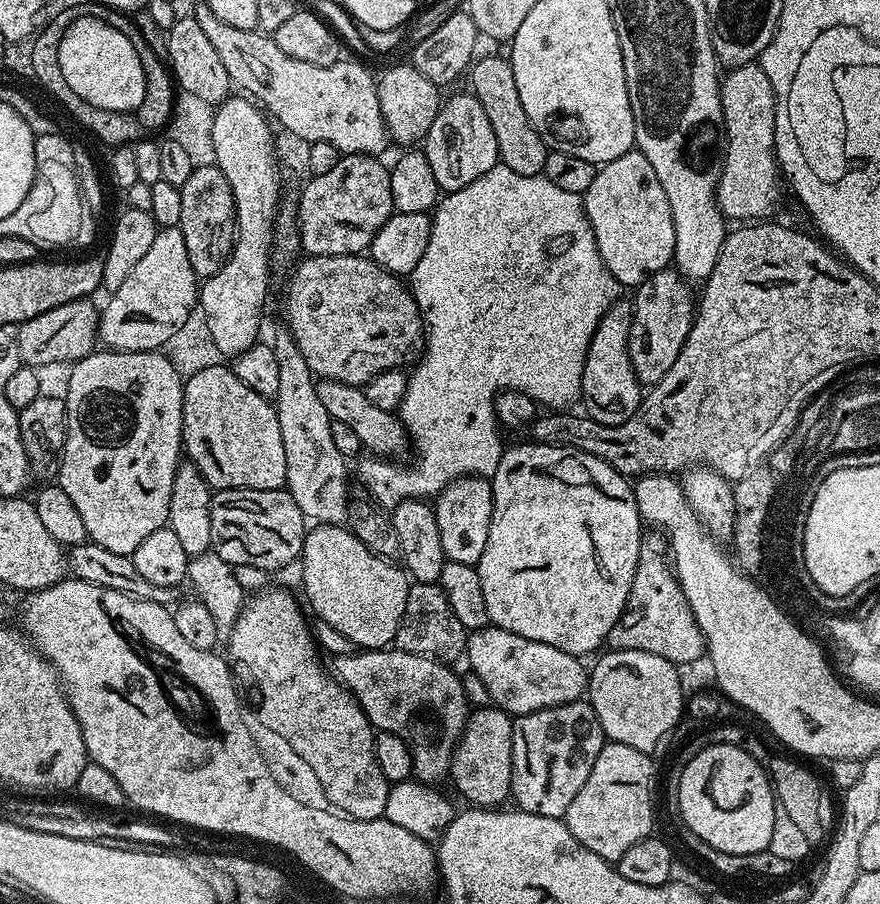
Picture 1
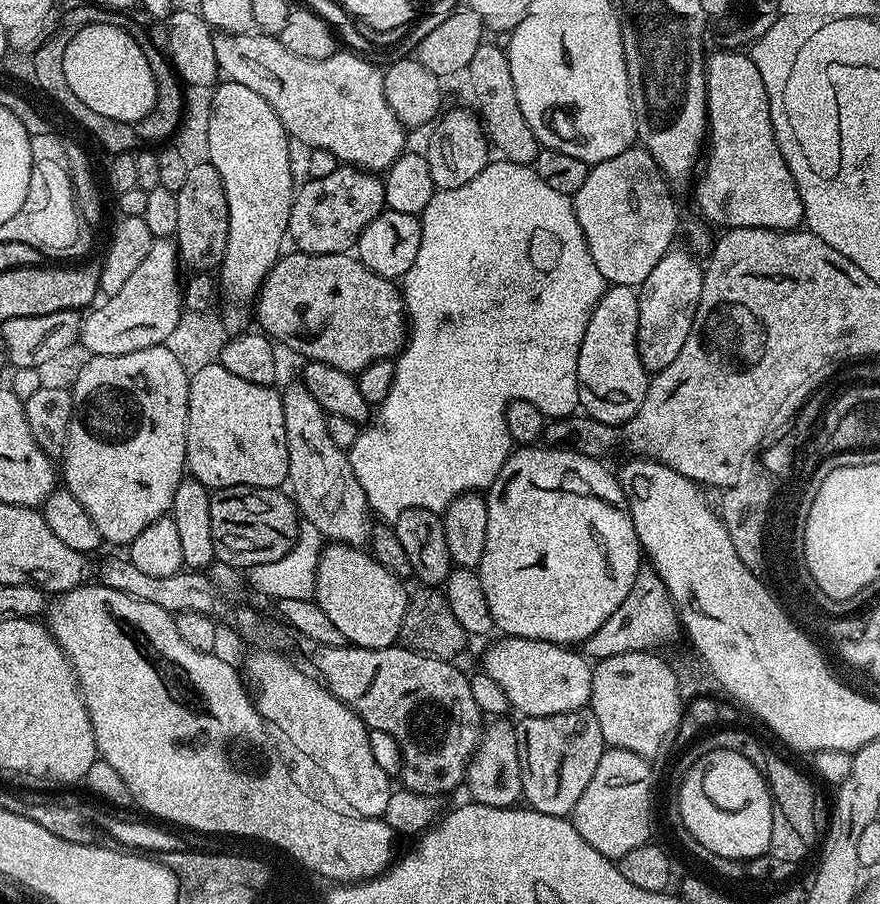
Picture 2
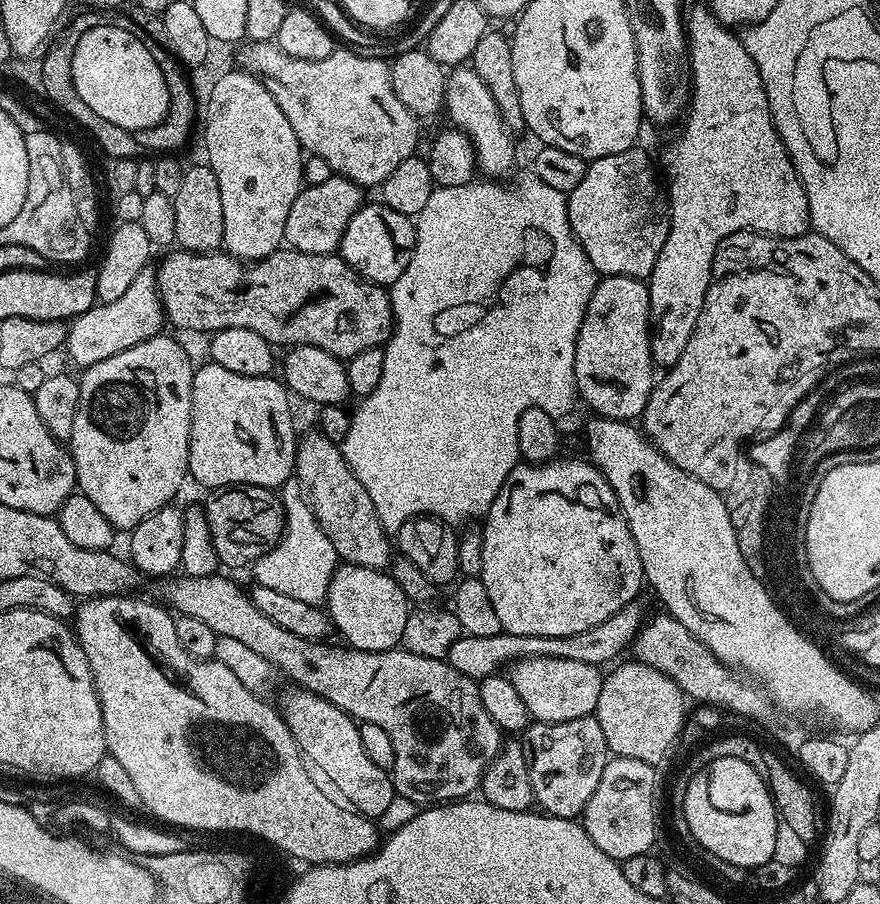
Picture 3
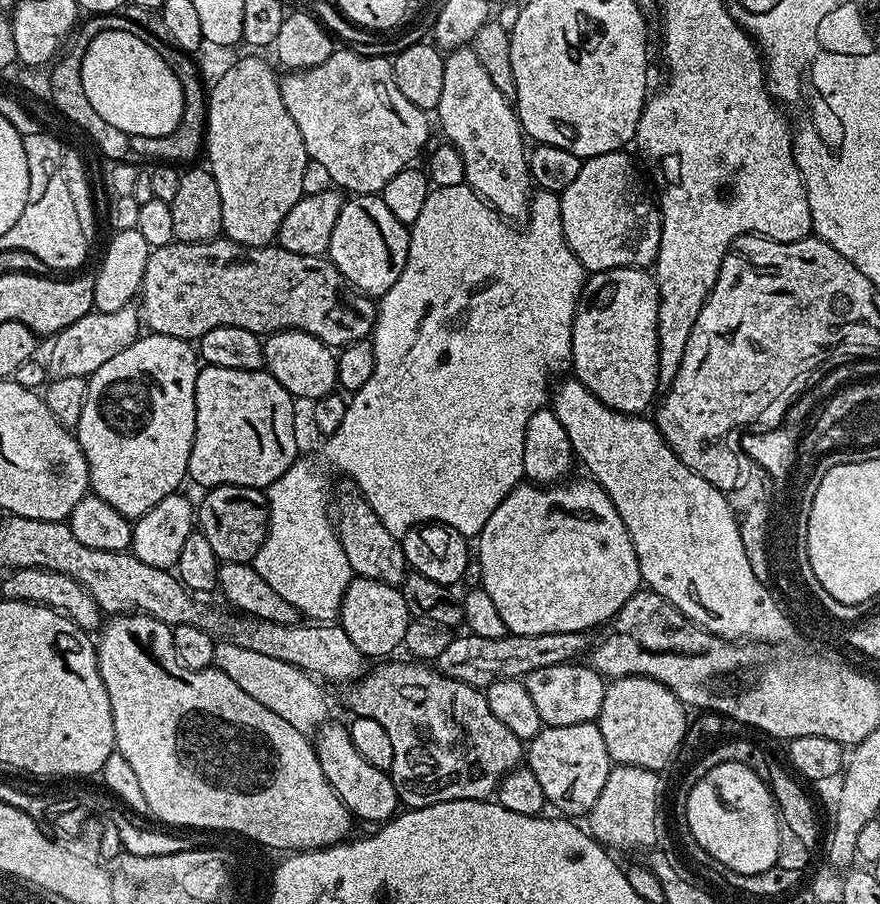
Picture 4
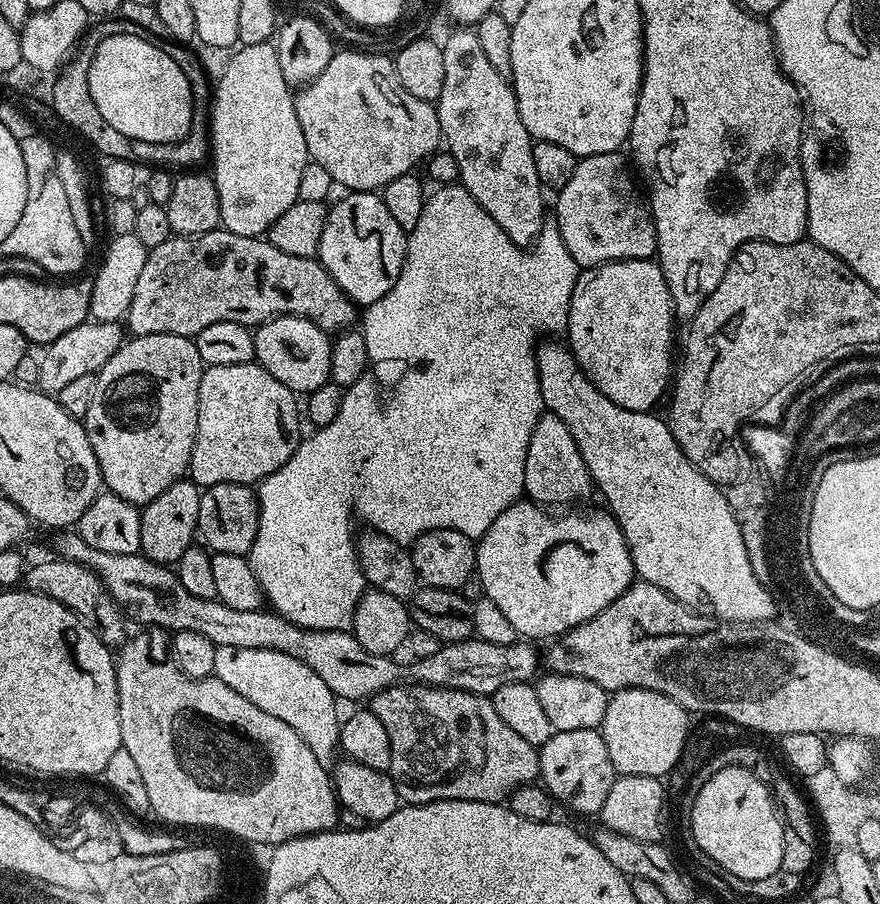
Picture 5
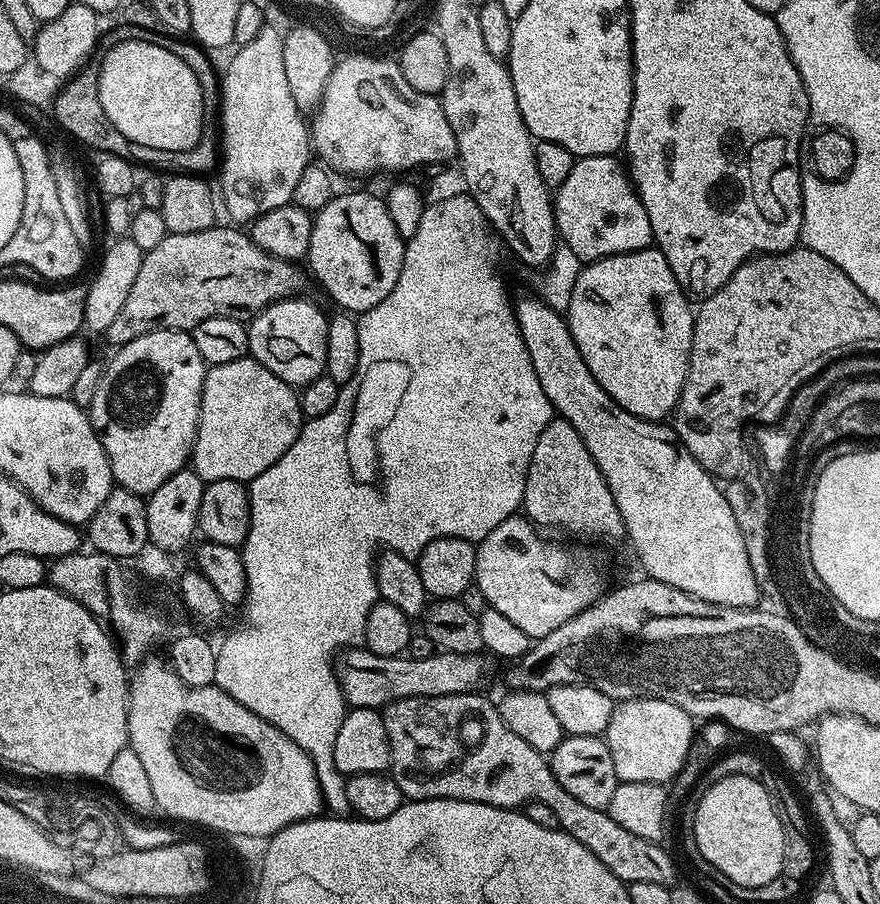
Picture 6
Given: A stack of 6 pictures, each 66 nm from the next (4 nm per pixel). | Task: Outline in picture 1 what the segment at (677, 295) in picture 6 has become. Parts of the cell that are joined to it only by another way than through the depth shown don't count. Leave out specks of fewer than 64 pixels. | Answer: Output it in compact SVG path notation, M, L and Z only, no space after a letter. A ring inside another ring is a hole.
M617 298L606 310L592 335L592 345L584 355L584 369L580 375L580 394L583 411L592 420L603 424L621 424L638 410L642 399L642 385L630 366L628 335L632 321L632 300Z

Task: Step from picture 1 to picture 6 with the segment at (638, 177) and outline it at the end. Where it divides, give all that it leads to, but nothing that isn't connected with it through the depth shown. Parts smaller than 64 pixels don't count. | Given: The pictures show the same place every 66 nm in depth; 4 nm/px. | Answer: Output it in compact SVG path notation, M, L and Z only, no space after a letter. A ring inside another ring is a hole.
M615 155L581 156L574 170L570 170L570 178L555 189L554 211L559 239L581 262L637 252L653 243L646 206L642 206L625 165L616 159Z

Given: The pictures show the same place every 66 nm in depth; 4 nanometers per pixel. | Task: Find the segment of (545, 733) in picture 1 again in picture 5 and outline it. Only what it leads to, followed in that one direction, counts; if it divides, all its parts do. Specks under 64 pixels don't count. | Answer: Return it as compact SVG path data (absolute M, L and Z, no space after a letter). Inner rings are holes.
M595 728L590 730L553 731L547 742L539 745L540 775L543 787L557 805L565 804L572 812L595 817L610 794L618 773L610 762L604 735Z

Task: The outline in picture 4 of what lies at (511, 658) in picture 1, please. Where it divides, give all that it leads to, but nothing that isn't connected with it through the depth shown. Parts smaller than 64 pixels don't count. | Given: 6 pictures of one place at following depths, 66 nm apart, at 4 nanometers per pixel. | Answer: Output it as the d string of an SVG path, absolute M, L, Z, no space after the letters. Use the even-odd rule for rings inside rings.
M569 662L542 666L542 670L534 670L530 675L523 677L523 682L526 690L530 690L530 699L538 709L541 725L549 728L591 724L602 710L606 680L587 663Z

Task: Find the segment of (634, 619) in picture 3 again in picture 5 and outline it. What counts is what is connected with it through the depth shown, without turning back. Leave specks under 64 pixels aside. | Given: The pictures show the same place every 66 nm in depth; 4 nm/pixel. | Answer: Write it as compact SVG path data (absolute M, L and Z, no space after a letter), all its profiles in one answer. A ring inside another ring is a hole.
M475 638L453 644L441 644L434 654L411 661L411 679L417 684L428 684L432 688L449 688L473 692L475 696L491 697L492 693L498 690L498 686L522 684L531 681L537 675L536 667L539 664L541 667L542 656L531 647L535 648L528 642L497 646L494 642Z

